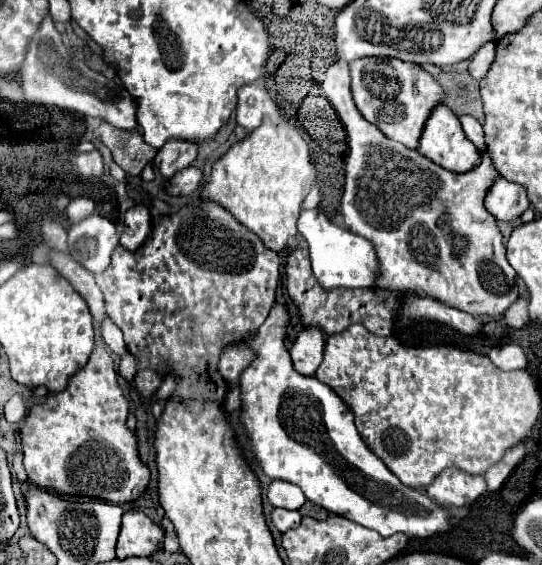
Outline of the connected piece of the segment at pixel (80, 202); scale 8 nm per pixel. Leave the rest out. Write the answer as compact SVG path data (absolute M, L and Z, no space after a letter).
M73 198L65 212L71 222L81 222L87 216L91 216L93 210L95 210L95 202L91 198Z

